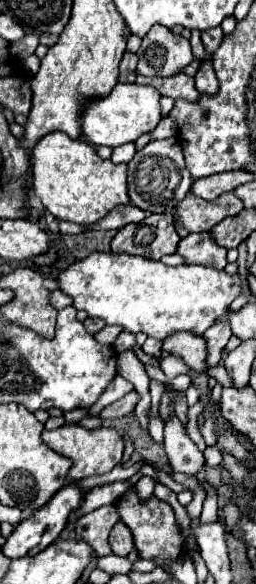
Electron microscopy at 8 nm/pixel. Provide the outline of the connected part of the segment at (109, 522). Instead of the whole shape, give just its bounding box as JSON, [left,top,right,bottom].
[75,505,119,557]

